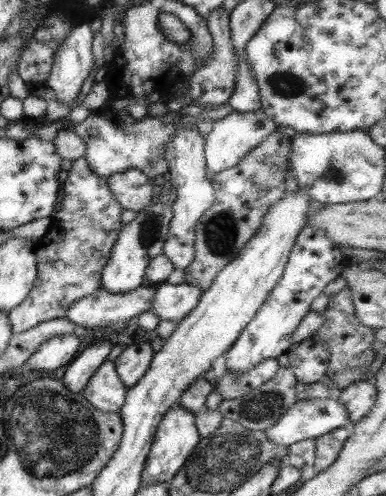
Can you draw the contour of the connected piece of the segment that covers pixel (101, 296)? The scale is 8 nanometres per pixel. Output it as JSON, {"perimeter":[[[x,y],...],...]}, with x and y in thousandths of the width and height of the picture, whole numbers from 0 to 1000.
{"perimeter":[[[360,577],[298,595],[259,581],[241,595],[207,599],[187,611],[166,639],[228,661],[267,653],[324,653],[339,639],[389,627],[399,595],[402,577]]]}

